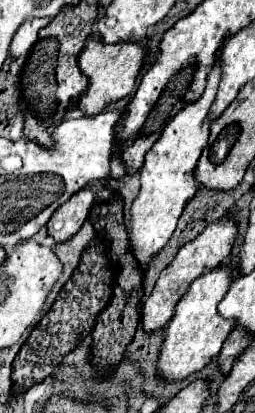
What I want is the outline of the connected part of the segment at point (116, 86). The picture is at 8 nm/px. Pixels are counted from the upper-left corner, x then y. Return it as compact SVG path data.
M102 39L96 41L88 41L84 45L84 51L78 57L78 65L80 71L90 79L90 87L88 91L80 97L80 109L86 115L96 115L100 113L106 105L116 103L118 99L130 95L134 91L136 79L140 75L140 69L144 67L148 53L142 45L138 43L114 43L114 45L104 45Z

